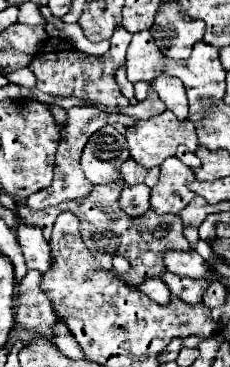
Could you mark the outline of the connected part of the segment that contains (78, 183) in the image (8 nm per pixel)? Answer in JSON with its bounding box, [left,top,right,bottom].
[26,106,136,208]

